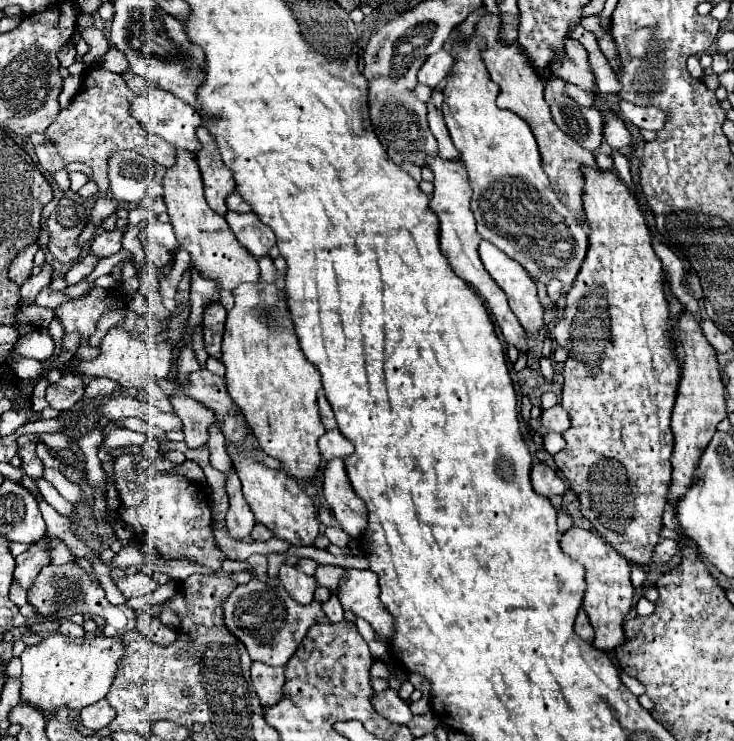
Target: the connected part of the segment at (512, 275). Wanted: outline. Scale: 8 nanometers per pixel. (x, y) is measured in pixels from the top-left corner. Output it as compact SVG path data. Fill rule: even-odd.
M481 241L479 245L479 257L487 269L487 273L493 277L493 281L505 291L511 311L517 315L517 319L521 321L521 325L525 327L527 333L535 333L543 327L543 305L539 303L537 297L537 287L533 283L533 279L527 275L527 271L521 265L515 265L515 261L511 261L511 257L507 257L503 251L495 249L495 245L491 245L489 241Z

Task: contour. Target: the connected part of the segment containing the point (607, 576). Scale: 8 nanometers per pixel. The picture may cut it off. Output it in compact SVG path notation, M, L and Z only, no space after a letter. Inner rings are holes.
M571 527L561 537L561 549L571 559L579 561L585 567L585 581L587 591L583 597L583 609L589 615L589 621L595 629L595 641L593 645L601 651L611 651L619 647L625 641L623 635L623 619L631 609L633 603L633 585L631 585L631 563L621 557L611 545L607 545L601 537L595 537L595 533L585 531L581 527Z

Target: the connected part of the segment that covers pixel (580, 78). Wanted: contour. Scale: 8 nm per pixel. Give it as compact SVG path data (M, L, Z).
M573 37L563 39L563 55L551 63L551 71L553 71L553 75L565 79L567 83L579 85L593 93L597 91L595 77L593 77L589 61L587 61L587 51Z

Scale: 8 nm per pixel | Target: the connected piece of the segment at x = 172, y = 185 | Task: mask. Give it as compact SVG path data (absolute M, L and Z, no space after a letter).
M177 149L175 165L169 167L163 177L163 191L167 213L181 247L189 251L195 269L199 269L205 277L211 277L219 283L221 305L225 309L231 309L233 305L231 289L237 287L241 281L259 281L259 267L257 261L249 255L249 251L237 243L225 217L221 217L207 205L199 165L195 157L185 149Z

